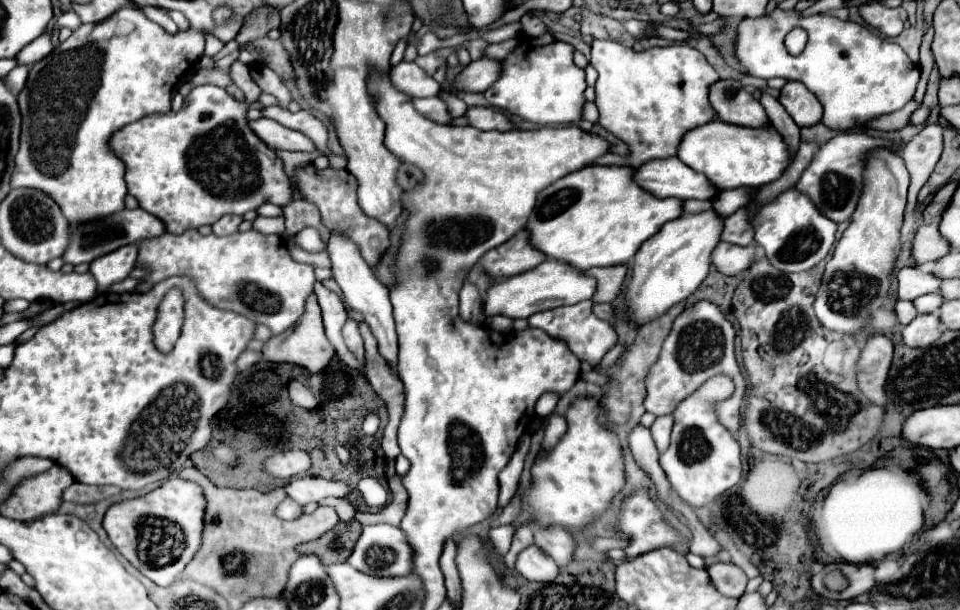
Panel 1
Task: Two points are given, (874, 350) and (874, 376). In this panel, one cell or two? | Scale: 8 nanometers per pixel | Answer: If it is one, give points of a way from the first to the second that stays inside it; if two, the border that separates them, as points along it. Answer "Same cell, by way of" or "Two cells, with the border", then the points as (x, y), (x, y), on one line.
Same cell, by way of (866, 363)

